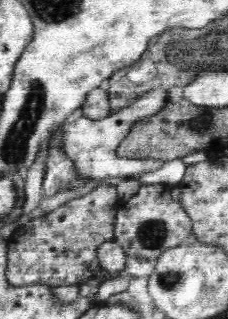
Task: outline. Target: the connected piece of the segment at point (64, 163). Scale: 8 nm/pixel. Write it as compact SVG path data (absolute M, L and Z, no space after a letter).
M60 136L53 140L48 159L46 159L41 189L41 194L45 198L56 195L61 191L70 191L79 186L84 186L85 183L90 181L90 178L84 178L78 172L75 162L63 155L63 151L57 145L58 143L60 143Z

